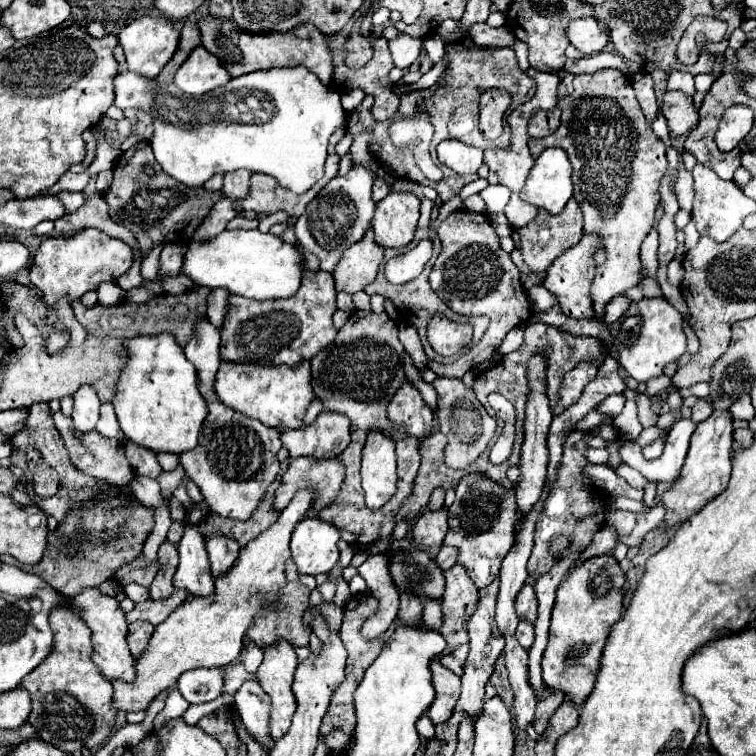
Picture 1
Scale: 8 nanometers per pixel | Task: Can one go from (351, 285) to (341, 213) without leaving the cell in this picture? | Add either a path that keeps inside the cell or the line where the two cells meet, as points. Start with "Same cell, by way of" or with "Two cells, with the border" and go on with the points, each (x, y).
Two cells, with the border (332, 273), (335, 265), (339, 264), (343, 251), (346, 251), (357, 241), (360, 241), (367, 232), (367, 229), (370, 228)

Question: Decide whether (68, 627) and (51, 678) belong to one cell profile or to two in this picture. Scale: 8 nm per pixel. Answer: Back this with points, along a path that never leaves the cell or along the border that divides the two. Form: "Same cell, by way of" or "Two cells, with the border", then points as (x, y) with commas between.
Same cell, by way of (66, 654)

